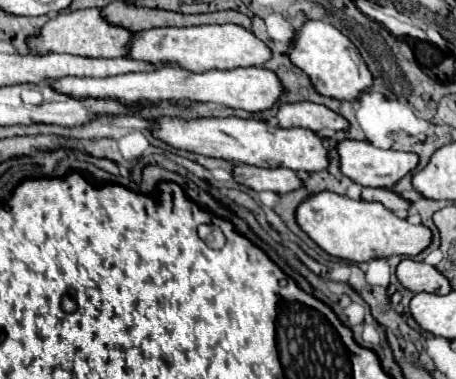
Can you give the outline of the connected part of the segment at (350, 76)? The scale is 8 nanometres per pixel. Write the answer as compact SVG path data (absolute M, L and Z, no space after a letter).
M325 21L303 23L303 27L295 33L289 61L311 79L313 89L323 97L339 101L355 101L373 83L373 77L365 61L361 59L359 51L355 49L355 45L343 33L339 33L331 23Z

